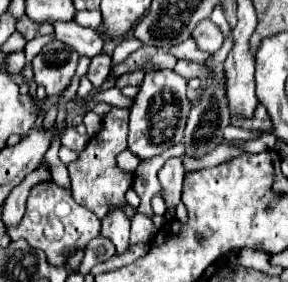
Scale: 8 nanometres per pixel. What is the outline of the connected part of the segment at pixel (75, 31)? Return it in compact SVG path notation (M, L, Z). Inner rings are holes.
M73 20L55 24L55 38L59 38L61 42L75 48L79 54L85 54L89 58L101 54L103 44L105 44L105 38L99 30L83 28L83 26L75 24Z

